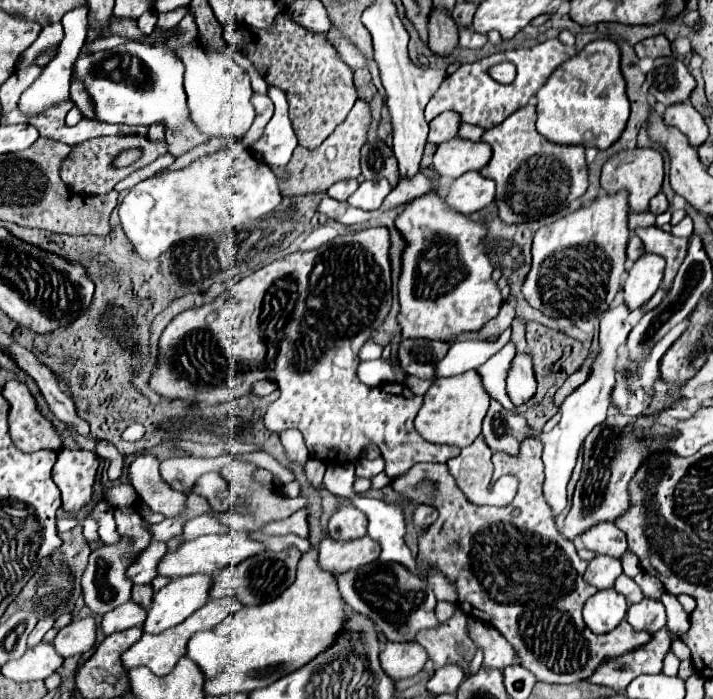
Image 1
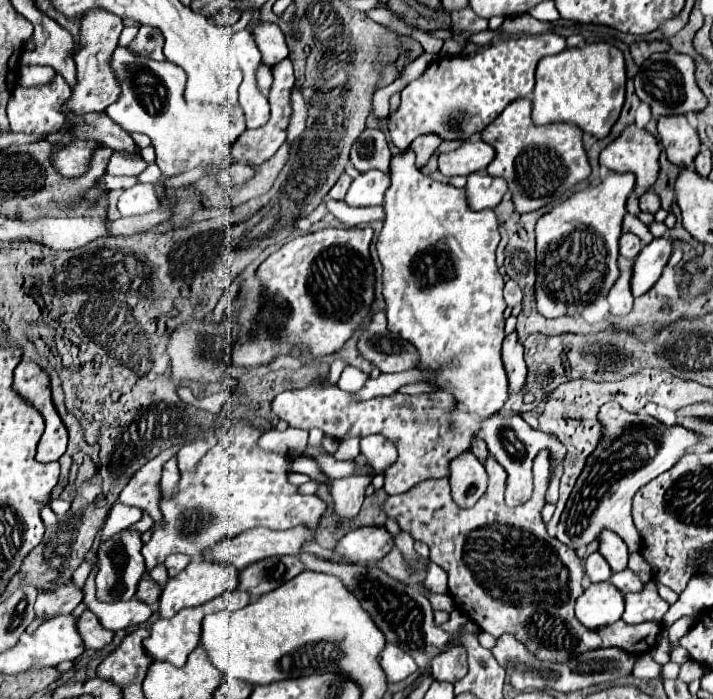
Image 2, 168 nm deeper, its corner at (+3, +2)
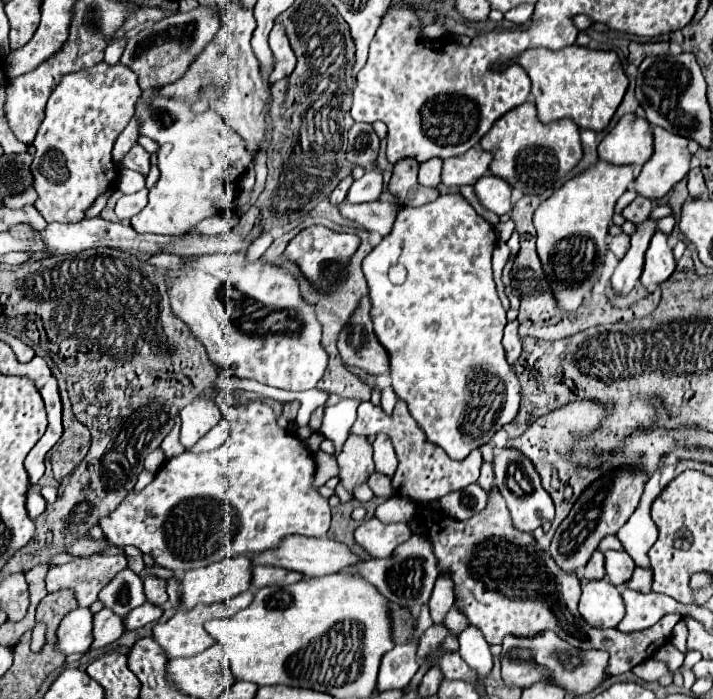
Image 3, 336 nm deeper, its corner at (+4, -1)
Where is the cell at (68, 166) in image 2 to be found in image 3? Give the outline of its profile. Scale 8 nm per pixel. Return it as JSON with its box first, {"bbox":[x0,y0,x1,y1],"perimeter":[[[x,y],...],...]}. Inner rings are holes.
{"bbox":[31,63,141,223],"perimeter":[[[99,63],[91,69],[69,73],[57,83],[57,87],[53,89],[47,101],[45,119],[39,125],[37,137],[33,141],[33,147],[37,151],[31,163],[33,187],[37,191],[35,209],[43,215],[47,223],[81,221],[85,217],[85,211],[95,203],[95,199],[117,185],[119,165],[113,161],[111,149],[119,133],[125,129],[129,119],[135,115],[139,95],[141,91],[137,85],[137,75],[131,69],[125,69],[121,63],[113,67],[107,63]]]}

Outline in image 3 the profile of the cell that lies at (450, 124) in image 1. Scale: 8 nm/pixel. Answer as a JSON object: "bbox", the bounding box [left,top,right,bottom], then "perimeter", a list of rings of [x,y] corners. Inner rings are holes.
{"bbox":[387,161,439,207],"perimeter":[[[399,161],[393,169],[393,177],[387,185],[387,191],[395,197],[399,205],[407,207],[419,207],[423,203],[431,203],[439,197],[437,189],[421,187],[417,183],[417,161]]]}

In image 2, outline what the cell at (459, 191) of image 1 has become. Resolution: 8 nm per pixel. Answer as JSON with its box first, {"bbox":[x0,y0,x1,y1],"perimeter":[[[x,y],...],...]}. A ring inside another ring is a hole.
{"bbox":[466,172,506,210],"perimeter":[[[474,172],[468,176],[466,202],[472,210],[496,208],[506,194],[506,182],[502,178],[492,178],[486,172]]]}

